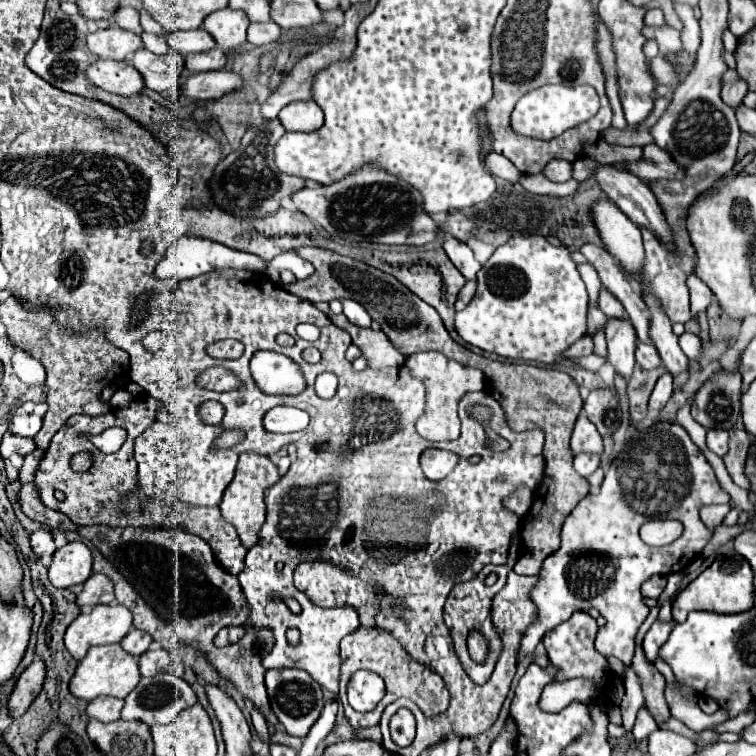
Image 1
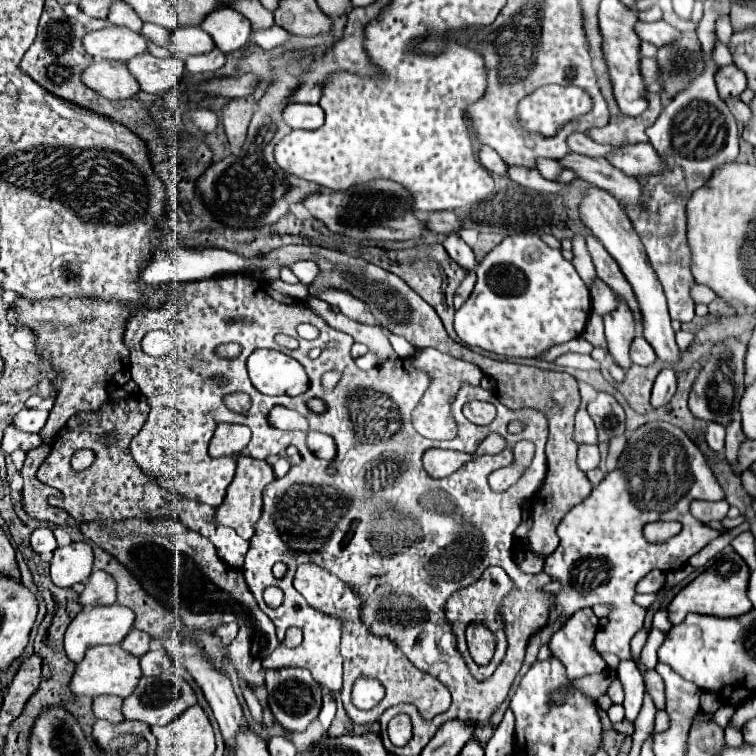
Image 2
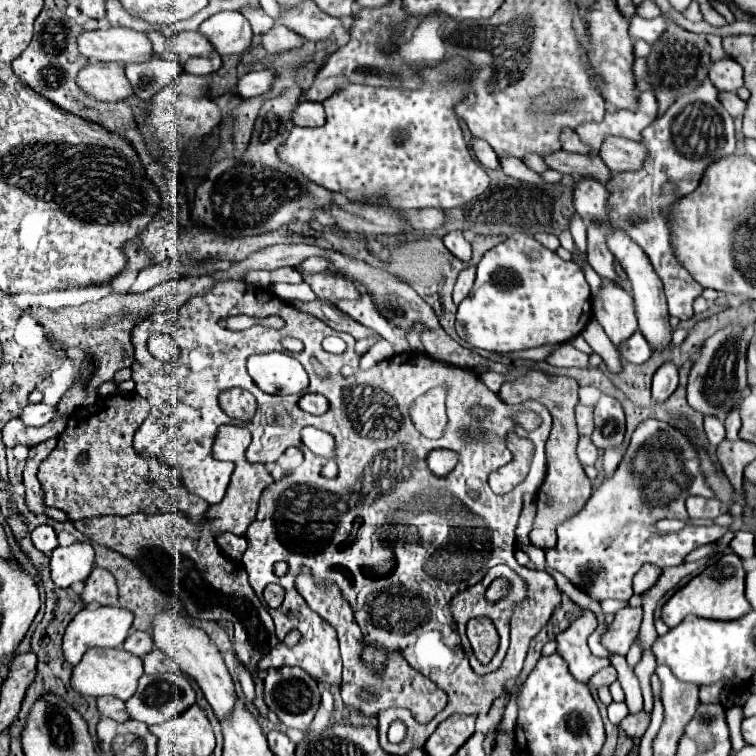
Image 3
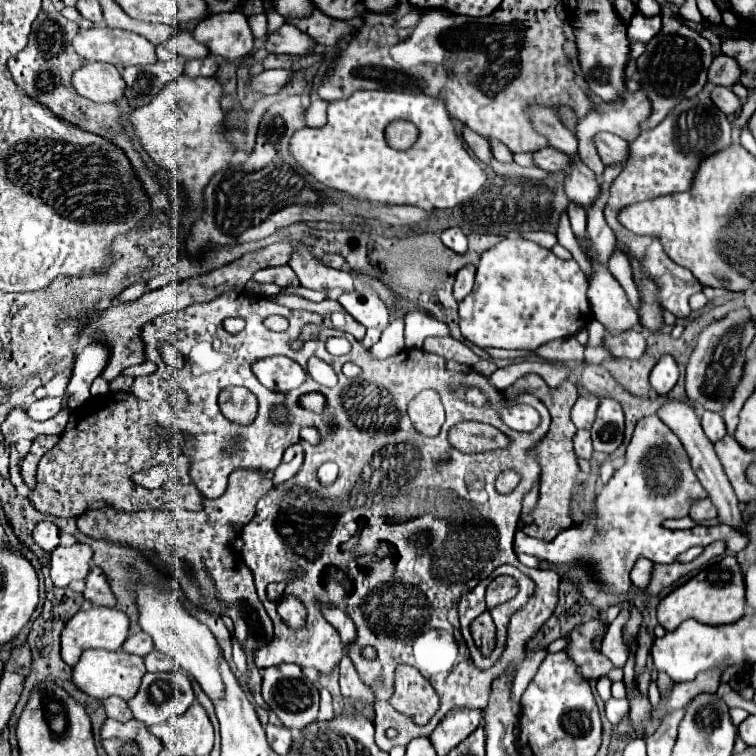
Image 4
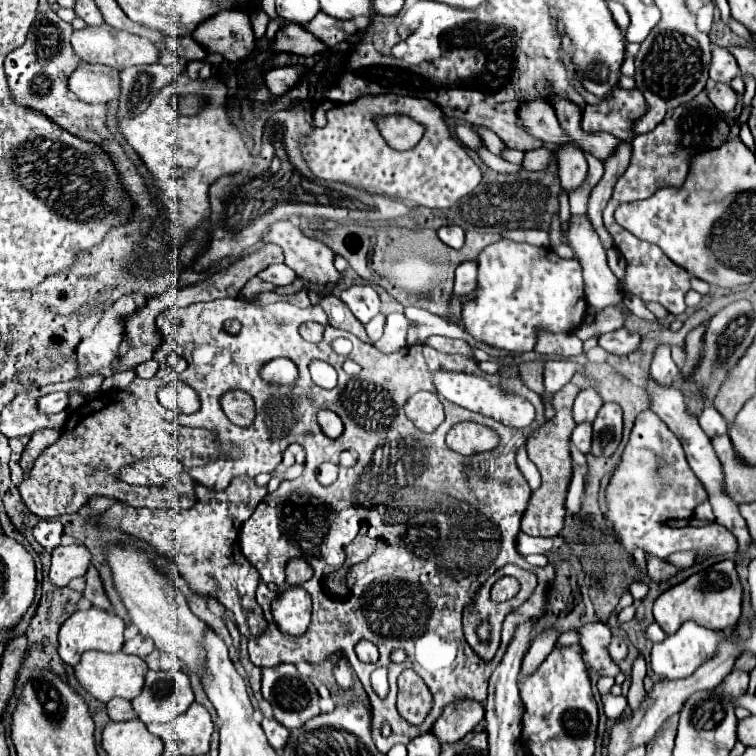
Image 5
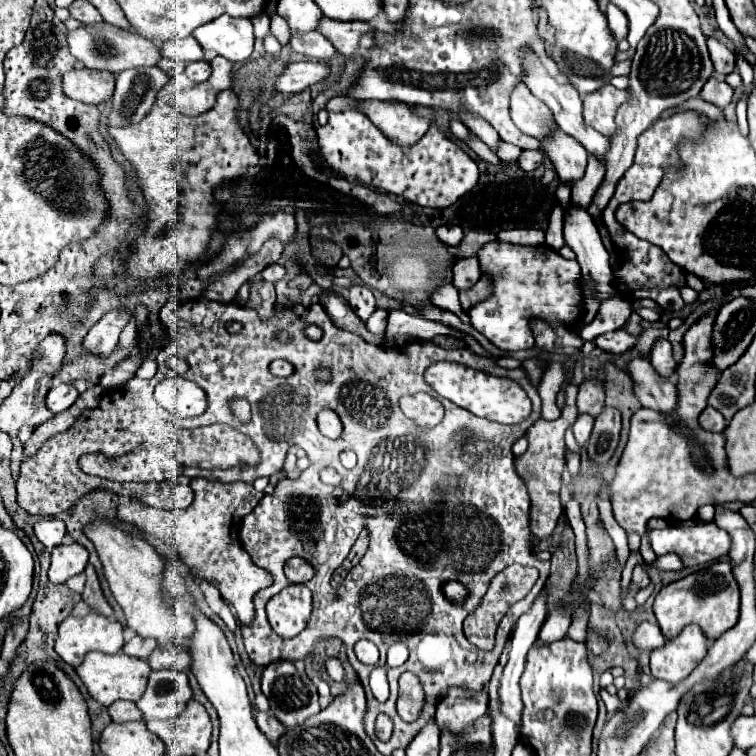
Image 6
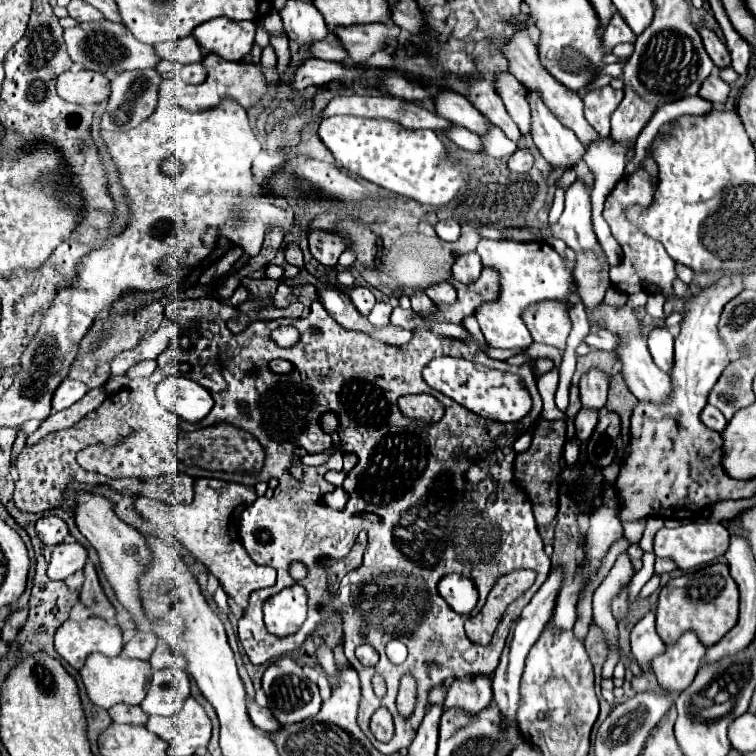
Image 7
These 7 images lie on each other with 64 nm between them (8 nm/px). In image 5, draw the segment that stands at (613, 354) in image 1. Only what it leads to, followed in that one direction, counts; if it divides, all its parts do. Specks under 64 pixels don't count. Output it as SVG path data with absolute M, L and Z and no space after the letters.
M588 218L580 220L570 220L570 232L568 232L568 242L570 248L576 252L576 258L582 264L584 270L584 286L586 286L586 300L592 306L594 314L600 314L608 306L620 306L622 304L622 290L618 278L612 274L612 270L606 264L606 250L602 248L596 232L588 224Z

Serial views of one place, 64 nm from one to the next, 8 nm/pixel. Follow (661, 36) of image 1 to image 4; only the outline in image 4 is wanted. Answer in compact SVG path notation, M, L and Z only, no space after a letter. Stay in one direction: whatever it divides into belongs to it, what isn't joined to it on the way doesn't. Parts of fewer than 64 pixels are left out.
M636 10L628 24L628 38L634 42L648 42L660 30L660 24L662 24L660 16L648 18Z

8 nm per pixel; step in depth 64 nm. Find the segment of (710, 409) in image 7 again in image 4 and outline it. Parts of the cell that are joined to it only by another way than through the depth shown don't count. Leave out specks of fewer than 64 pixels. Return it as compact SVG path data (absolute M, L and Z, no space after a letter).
M706 410L706 412L702 414L702 428L704 428L708 440L712 440L712 444L726 436L724 420L722 420L722 416L716 414L716 412L708 412L708 410Z

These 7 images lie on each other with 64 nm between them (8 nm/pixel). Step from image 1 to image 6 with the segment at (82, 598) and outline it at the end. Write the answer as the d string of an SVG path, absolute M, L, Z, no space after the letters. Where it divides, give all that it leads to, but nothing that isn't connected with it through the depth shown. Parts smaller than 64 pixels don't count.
M92 564L86 566L84 570L86 574L86 588L82 592L82 598L90 604L92 610L96 610L98 614L104 614L104 616L112 616L112 606L106 602L104 594L102 594L102 588L100 588L100 582L98 582L98 576L96 576L96 570Z

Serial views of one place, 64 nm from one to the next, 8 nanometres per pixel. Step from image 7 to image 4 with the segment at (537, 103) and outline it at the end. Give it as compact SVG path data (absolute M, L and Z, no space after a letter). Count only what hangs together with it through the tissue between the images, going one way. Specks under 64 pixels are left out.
M576 160L570 172L566 172L564 186L566 196L584 210L588 210L600 198L600 182L596 174L580 160Z

